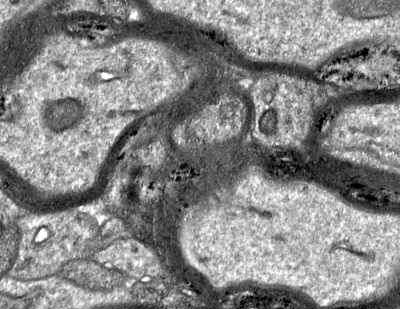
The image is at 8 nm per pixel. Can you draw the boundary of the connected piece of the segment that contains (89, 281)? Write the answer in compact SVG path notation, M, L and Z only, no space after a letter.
M90 258L67 262L58 275L91 290L110 290L117 285L128 284L120 271L107 269Z

